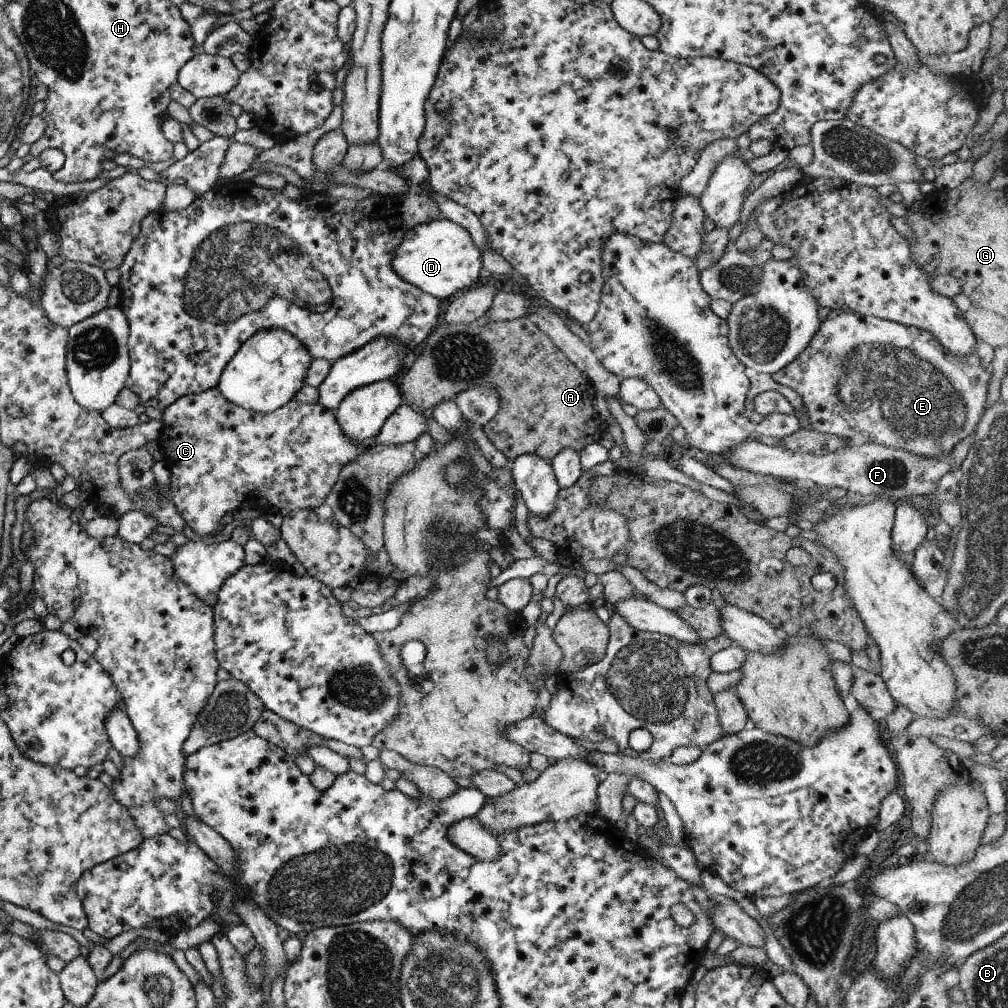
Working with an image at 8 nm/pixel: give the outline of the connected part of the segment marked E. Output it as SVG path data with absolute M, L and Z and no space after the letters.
M835 308L830 309L823 321L819 323L815 334L813 334L807 346L801 351L801 354L798 354L797 358L792 360L787 366L774 372L771 378L777 384L787 386L793 392L797 392L799 398L802 400L807 423L809 423L809 426L815 432L835 435L837 438L847 441L846 444L849 447L859 446L865 443L875 443L878 445L883 444L885 447L888 446L892 449L901 449L920 457L936 457L937 455L947 455L960 440L973 434L978 420L986 409L985 394L990 376L990 366L985 368L982 365L975 350L958 357L945 349L944 346L941 346L936 341L936 338L926 330L903 326L902 324L878 319L871 315L864 317L851 311L842 311Z

